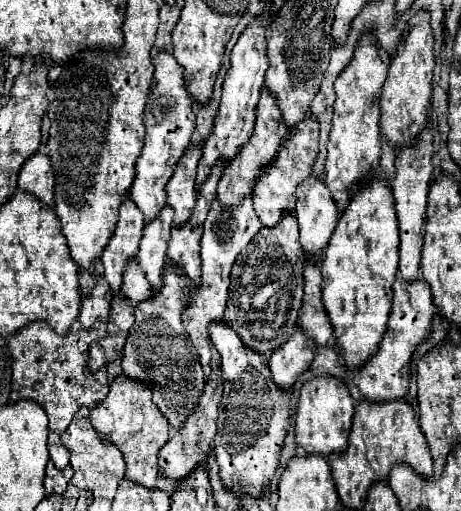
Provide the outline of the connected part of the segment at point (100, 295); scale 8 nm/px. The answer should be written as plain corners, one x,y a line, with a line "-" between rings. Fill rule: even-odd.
98,278
98,284
92,290
92,294
82,300
82,308
80,308
82,328
90,330
96,320
108,322
110,302
112,302
112,290
110,290
110,286
106,286
104,278

